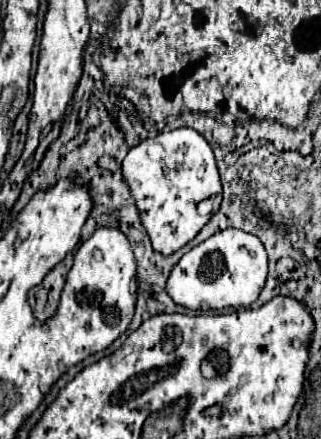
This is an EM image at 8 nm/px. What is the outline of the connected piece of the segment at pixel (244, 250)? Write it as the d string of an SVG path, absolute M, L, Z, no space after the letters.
M224 229L188 251L168 277L166 291L174 303L192 311L248 307L264 287L268 275L268 259L262 241L240 229Z

